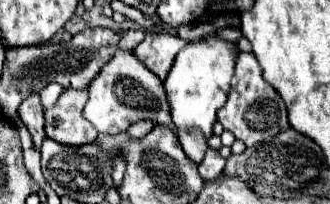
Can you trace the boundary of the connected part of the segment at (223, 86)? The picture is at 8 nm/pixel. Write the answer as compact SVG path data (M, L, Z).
M206 35L202 41L192 41L176 55L174 65L164 81L166 95L172 107L172 121L176 123L176 127L200 127L206 137L212 135L216 111L224 105L224 99L228 95L238 55L238 43L230 43L226 39L220 39L218 35Z

